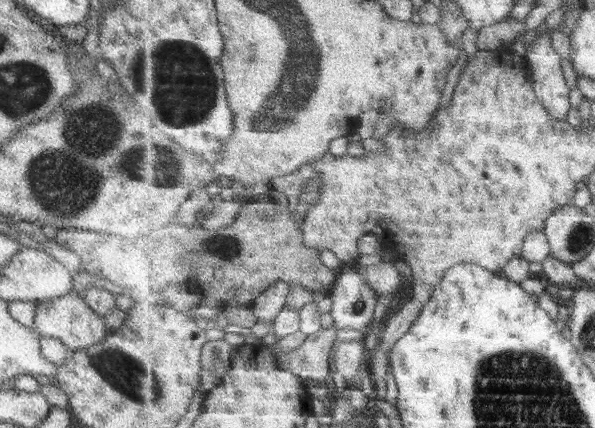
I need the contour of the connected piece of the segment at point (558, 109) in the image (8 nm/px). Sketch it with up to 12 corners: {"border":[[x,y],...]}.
{"border":[[551,30],[526,49],[533,88],[553,119],[567,121],[570,87]]}

